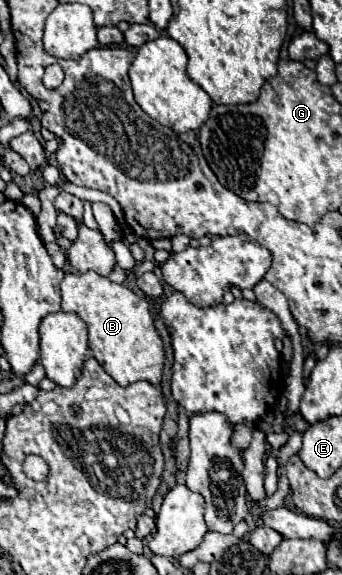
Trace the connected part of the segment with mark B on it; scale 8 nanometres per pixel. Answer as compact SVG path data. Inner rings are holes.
M69 272L61 280L61 310L73 310L89 328L89 350L103 370L119 384L129 386L139 380L147 380L159 386L163 374L163 342L155 330L149 304L143 296L137 296L125 286L111 282L95 272Z

